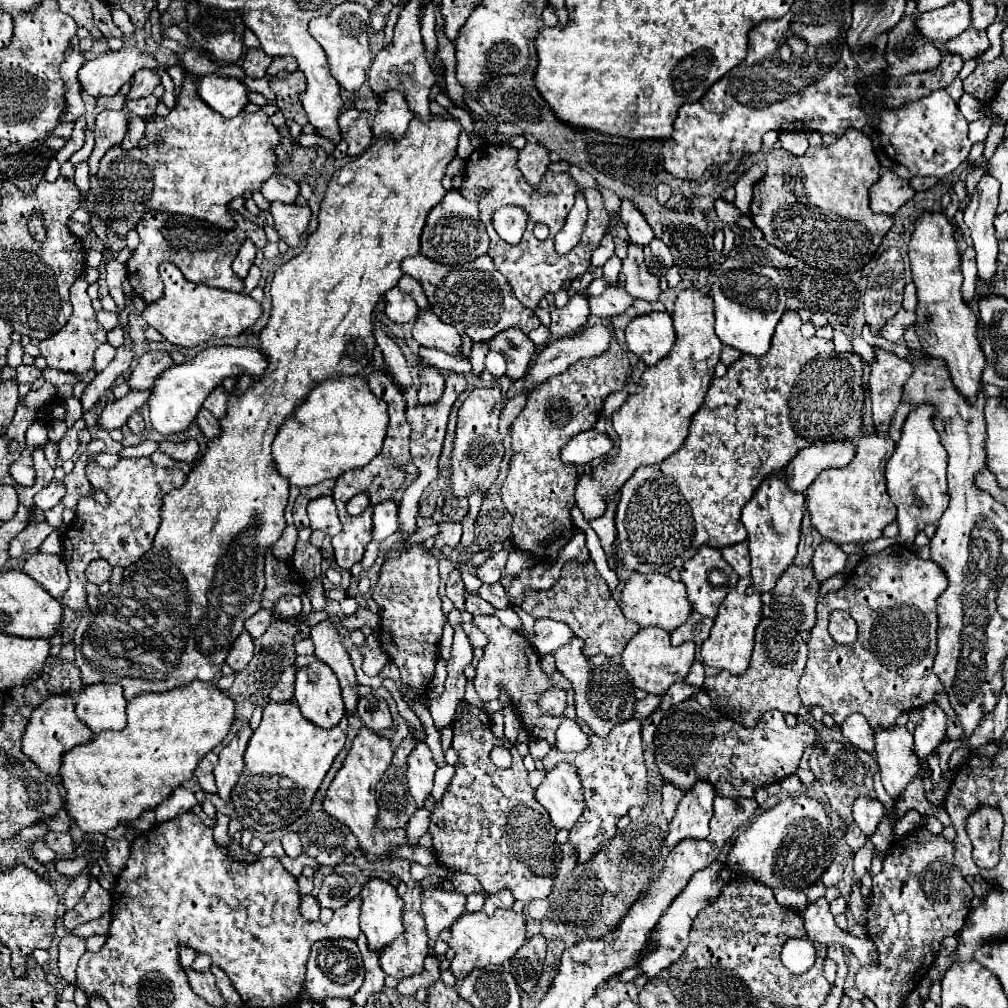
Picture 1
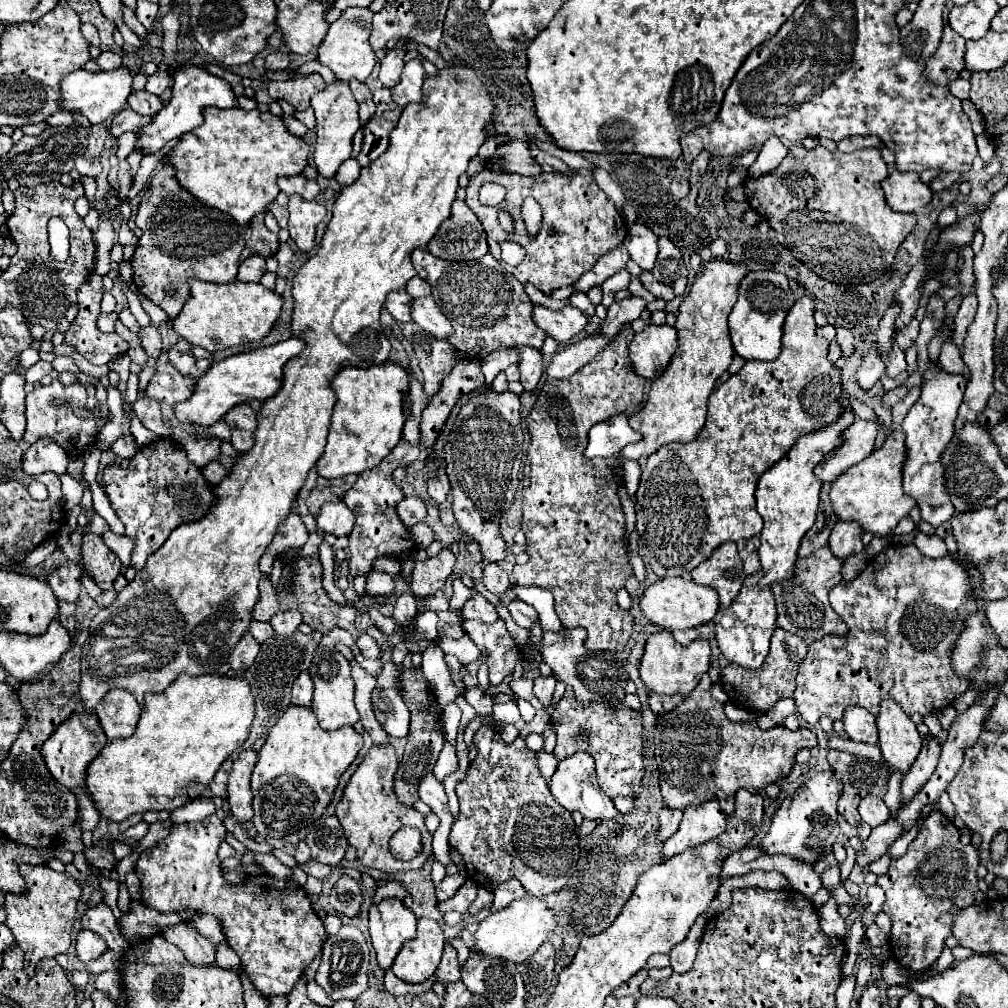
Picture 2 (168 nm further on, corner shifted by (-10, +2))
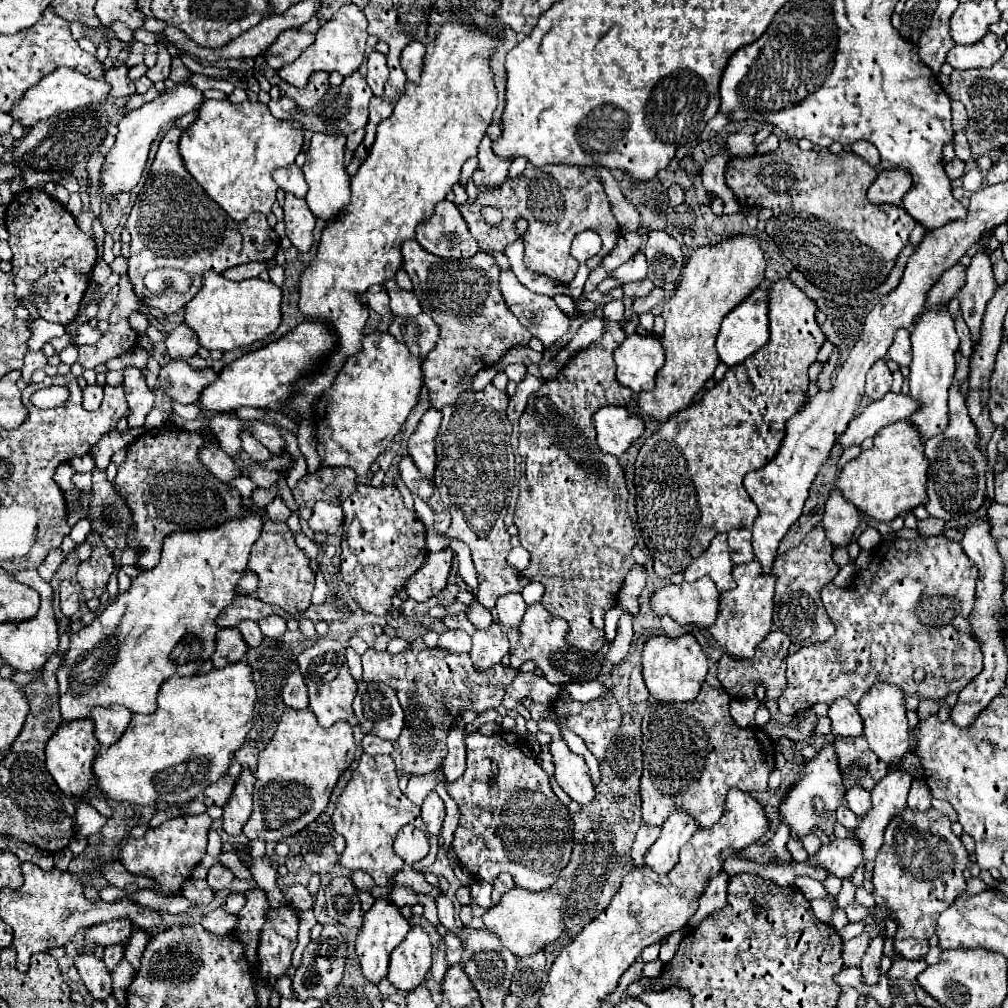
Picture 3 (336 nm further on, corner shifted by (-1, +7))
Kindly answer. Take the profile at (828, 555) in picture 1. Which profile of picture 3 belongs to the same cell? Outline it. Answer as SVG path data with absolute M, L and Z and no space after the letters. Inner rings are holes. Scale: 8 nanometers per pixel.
M831 491L831 497L825 503L825 517L823 517L823 529L827 539L835 547L847 547L855 535L855 529L859 525L859 511L851 503L847 503L839 491Z

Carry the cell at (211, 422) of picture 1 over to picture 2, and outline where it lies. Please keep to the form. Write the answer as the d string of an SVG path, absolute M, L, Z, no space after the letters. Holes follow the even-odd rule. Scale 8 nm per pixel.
M232 430L232 446L234 446L238 452L252 450L252 446L254 446L254 436L252 436L252 432Z

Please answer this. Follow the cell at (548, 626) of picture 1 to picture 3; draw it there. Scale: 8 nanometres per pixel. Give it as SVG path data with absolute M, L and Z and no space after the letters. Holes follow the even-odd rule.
M529 583L523 587L521 595L523 595L525 603L537 603L543 597L543 585L541 583Z

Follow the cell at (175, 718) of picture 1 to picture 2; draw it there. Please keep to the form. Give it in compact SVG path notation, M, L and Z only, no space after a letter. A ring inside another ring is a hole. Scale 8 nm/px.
M182 674L166 692L146 693L144 699L144 714L138 720L134 736L106 744L98 758L92 760L92 764L88 766L86 786L90 798L96 802L100 814L112 822L122 822L136 812L148 810L172 812L196 798L202 798L220 764L246 742L256 712L250 684L238 676L192 678Z

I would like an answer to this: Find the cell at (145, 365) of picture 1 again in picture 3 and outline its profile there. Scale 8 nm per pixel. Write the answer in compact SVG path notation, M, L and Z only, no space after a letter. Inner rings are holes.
M185 325L175 327L169 333L165 345L167 345L169 357L171 359L179 359L179 361L185 361L185 359L193 357L197 353L197 349L199 349L199 343L195 339L195 333L189 327L185 327Z

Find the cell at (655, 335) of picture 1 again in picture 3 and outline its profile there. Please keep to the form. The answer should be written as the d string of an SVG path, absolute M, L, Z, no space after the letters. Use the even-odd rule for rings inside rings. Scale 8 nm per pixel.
M633 333L615 349L617 381L629 387L633 393L651 391L663 361L665 353L659 335Z

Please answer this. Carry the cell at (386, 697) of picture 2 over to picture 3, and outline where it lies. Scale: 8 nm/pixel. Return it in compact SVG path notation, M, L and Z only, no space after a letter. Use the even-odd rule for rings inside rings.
M359 681L353 709L363 733L373 733L387 741L397 741L401 735L403 709L389 685Z

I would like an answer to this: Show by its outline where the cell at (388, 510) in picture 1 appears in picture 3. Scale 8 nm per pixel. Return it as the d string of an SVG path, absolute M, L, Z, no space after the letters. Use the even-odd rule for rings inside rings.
M403 457L403 459L401 459L399 471L401 471L401 479L403 479L405 487L407 487L411 493L419 495L423 501L427 501L427 499L431 497L431 493L433 493L435 487L433 487L433 483L427 483L427 481L419 475L417 467L411 463L411 457Z

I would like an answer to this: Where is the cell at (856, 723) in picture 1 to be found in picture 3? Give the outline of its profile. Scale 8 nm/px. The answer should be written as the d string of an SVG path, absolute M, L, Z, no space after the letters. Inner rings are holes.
M835 699L829 705L831 731L835 737L861 737L863 735L863 719L855 705L849 699Z

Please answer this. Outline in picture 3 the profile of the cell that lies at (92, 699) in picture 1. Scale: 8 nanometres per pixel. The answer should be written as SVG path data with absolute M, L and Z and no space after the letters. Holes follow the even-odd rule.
M109 705L109 707L95 707L93 709L93 721L95 721L95 737L101 743L101 747L109 747L125 733L131 711L123 705Z

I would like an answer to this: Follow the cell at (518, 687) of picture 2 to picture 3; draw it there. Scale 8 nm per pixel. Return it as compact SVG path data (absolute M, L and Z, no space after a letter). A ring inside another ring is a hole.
M541 718L538 721L540 731L552 737L551 755L555 763L553 777L559 787L579 805L589 805L595 799L595 787L589 779L589 767L583 755L573 753L562 739L560 729L553 721Z

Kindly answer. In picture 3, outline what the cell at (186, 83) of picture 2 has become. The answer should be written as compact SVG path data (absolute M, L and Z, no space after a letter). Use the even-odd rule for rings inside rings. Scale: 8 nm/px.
M185 81L185 83L175 83L171 89L165 89L151 103L145 103L143 107L139 107L135 111L129 111L121 119L117 141L115 141L113 149L107 153L105 163L101 167L101 189L107 195L117 195L119 191L131 191L139 183L139 179L141 179L141 173L145 169L151 143L155 141L159 131L163 127L171 125L175 119L179 119L179 117L199 109L203 105L203 101L205 101L203 91L199 91L193 83Z

